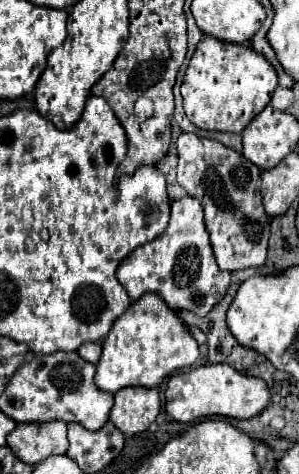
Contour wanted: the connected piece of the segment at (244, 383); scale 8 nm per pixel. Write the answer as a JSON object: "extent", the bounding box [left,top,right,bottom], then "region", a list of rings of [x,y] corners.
{"extent":[165,365,269,423],"region":[[[203,365],[169,379],[165,391],[165,413],[177,423],[193,423],[209,415],[249,419],[259,415],[269,405],[269,387],[257,377],[243,375],[225,365]]]}

